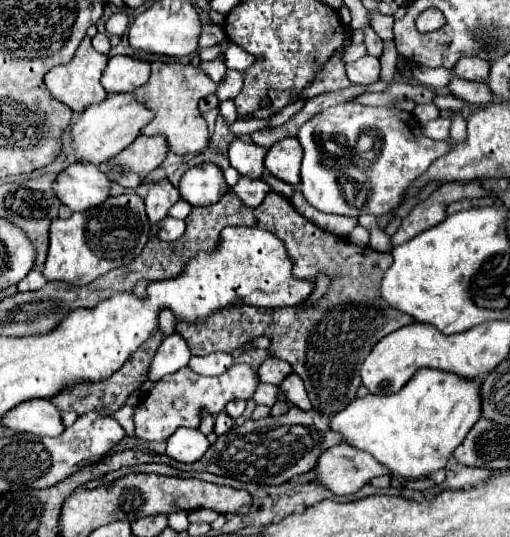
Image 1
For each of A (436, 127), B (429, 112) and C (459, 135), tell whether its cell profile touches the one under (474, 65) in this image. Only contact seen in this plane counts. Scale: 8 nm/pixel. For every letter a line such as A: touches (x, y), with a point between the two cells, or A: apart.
A: apart
B: apart
C: apart

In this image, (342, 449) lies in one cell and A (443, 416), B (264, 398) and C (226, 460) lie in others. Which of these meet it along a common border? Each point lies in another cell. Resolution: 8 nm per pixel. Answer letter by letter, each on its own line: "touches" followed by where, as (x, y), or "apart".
A: touches (371, 454)
B: apart
C: touches (325, 451)

